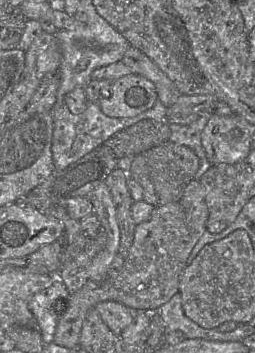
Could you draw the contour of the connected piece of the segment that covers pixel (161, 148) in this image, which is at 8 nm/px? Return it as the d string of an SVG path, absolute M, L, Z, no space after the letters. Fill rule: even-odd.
M166 141L135 156L127 175L142 187L143 201L158 207L181 198L184 189L193 180L199 163L199 158L192 149Z

